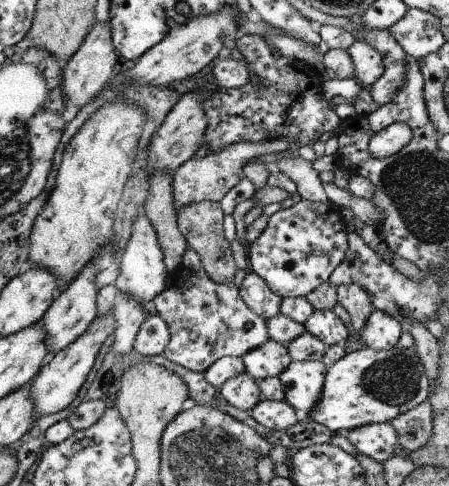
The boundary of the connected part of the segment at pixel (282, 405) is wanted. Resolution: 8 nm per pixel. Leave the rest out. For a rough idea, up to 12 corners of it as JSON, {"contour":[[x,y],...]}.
{"contour":[[261,398],[252,419],[273,431],[286,430],[296,419],[285,400]]}

